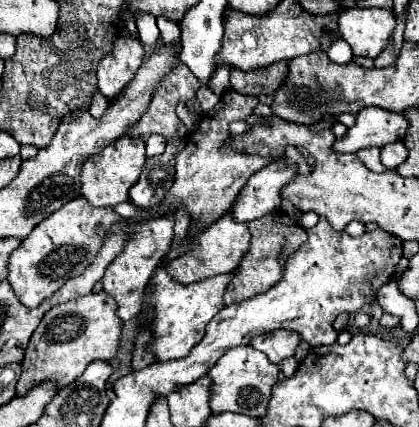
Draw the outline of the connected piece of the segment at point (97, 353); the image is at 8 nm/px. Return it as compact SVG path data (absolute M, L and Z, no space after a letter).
M92 292L84 298L74 298L60 306L54 306L50 312L46 312L42 324L32 334L30 344L24 352L16 394L24 396L28 390L42 384L44 380L56 382L58 390L62 390L72 384L90 362L110 360L118 350L122 326L122 322L116 320L114 312L116 304L106 292Z

